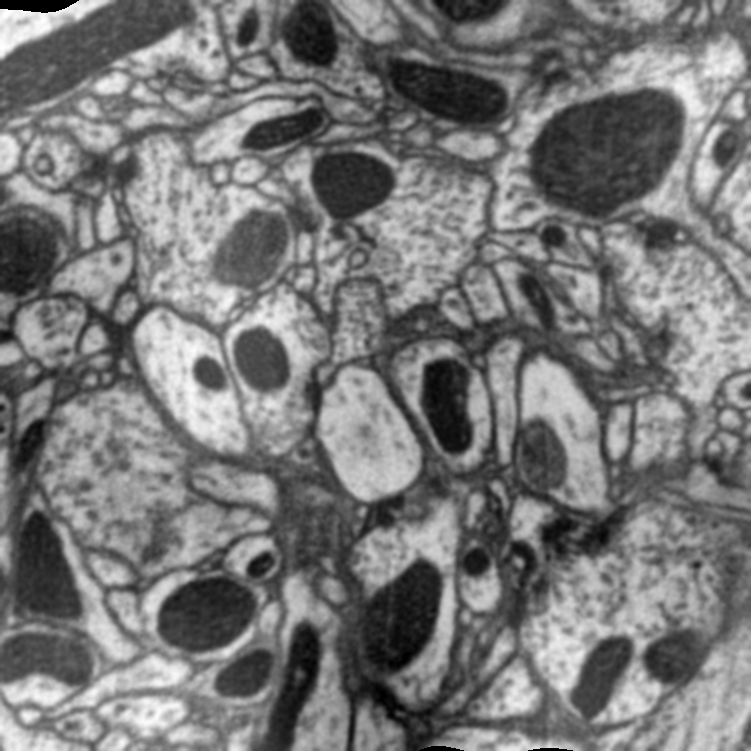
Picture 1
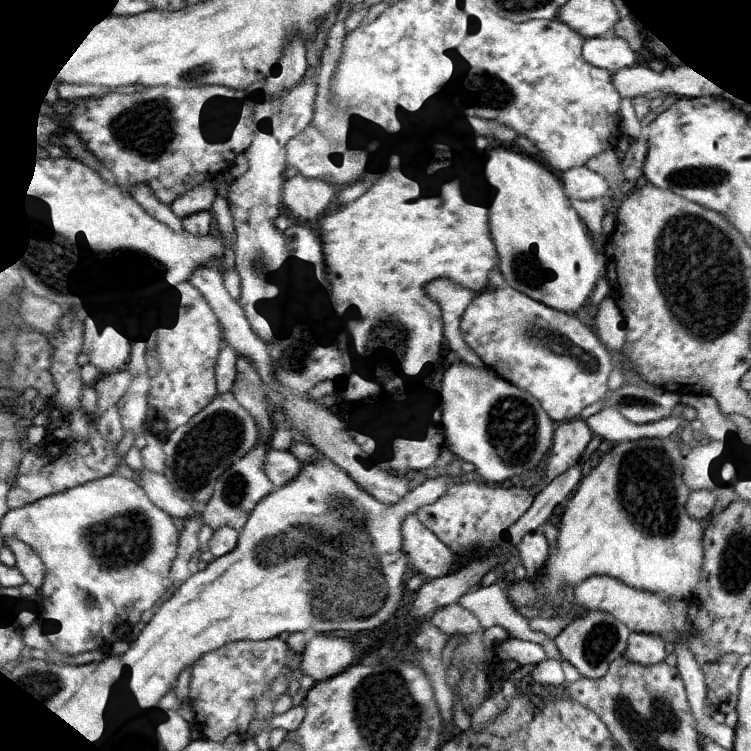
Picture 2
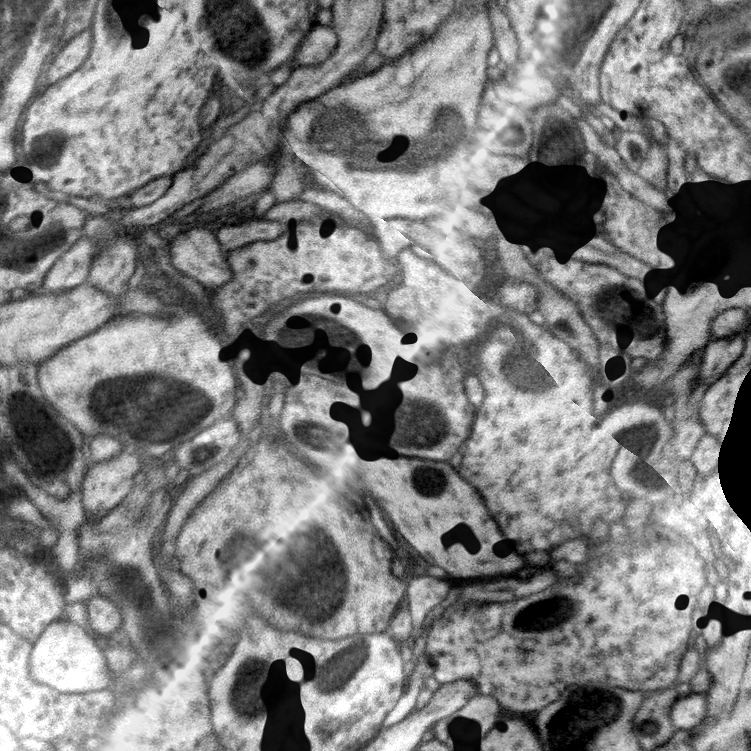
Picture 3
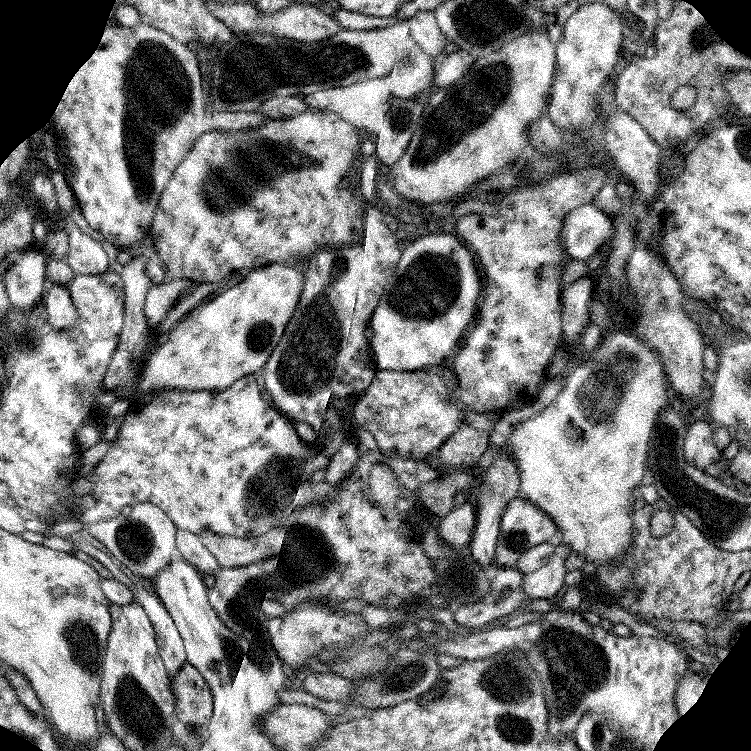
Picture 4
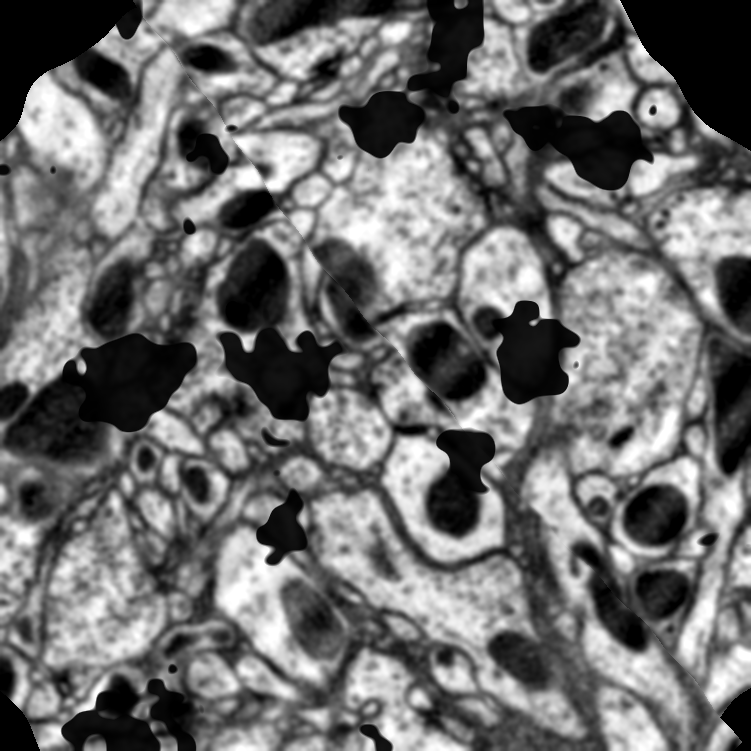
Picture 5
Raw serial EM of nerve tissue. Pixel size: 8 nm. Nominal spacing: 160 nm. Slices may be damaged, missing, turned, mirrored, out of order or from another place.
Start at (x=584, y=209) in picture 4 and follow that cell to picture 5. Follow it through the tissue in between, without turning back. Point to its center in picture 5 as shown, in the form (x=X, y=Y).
(x=451, y=670)

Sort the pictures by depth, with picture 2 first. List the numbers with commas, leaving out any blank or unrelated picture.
2, 3, 4, 5, 1

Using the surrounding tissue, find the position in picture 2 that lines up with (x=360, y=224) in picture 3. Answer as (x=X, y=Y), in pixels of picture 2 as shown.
(x=410, y=533)

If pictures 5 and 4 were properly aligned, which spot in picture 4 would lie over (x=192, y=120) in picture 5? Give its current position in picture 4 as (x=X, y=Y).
(x=166, y=707)

